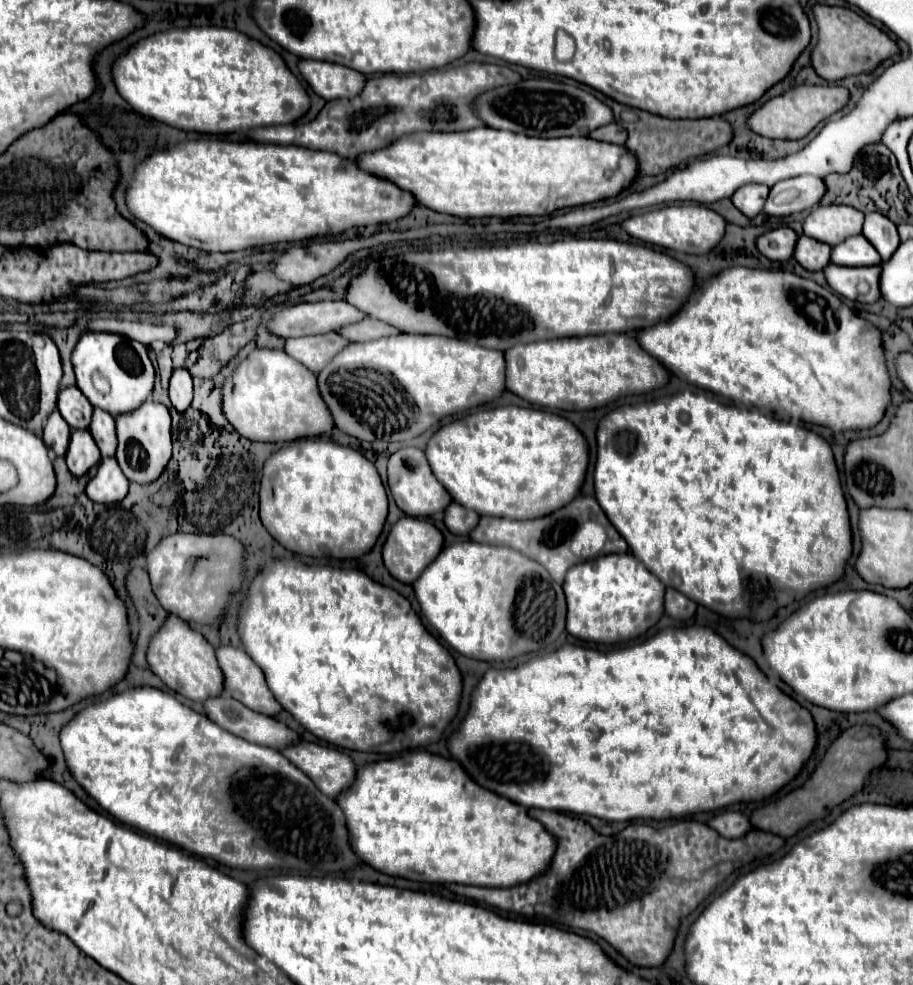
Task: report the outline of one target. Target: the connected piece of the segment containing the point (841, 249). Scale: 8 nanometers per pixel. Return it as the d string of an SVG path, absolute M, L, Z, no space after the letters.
M851 236L831 252L831 262L839 266L875 266L881 262L881 256L875 252L871 242L865 236Z

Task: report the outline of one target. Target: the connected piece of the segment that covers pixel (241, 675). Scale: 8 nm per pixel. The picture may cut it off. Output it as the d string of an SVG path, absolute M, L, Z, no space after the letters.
M221 646L217 648L217 660L225 674L225 692L267 716L277 716L283 708L271 694L263 670L245 654L243 648Z

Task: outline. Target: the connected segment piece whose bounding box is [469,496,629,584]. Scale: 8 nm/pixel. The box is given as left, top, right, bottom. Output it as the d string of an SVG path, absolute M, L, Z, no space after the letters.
M577 496L571 504L563 506L561 510L549 514L549 516L543 516L543 518L537 518L537 520L523 520L523 522L517 522L517 520L509 520L509 518L489 518L489 516L483 516L479 526L469 534L471 540L477 540L477 542L489 542L489 544L501 544L501 546L511 546L513 550L519 550L521 554L537 560L551 576L553 580L557 580L559 584L563 584L565 580L565 574L571 566L579 564L581 560L571 552L569 544L571 544L571 536L575 534L575 530L589 522L589 520L597 520L605 532L607 532L607 542L609 542L609 550L611 552L627 552L627 542L621 538L621 534L613 528L613 524L607 520L605 512L601 510L599 514L599 504L593 496Z

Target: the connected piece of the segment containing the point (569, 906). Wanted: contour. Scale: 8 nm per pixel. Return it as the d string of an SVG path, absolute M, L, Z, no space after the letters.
M531 808L529 816L537 818L559 840L553 864L545 876L513 888L455 884L447 888L501 910L533 918L543 916L567 928L593 932L621 950L635 966L663 964L673 950L681 920L689 916L717 884L739 870L739 866L765 860L785 846L785 838L763 830L751 830L739 840L727 840L707 824L695 820L679 820L665 828L631 824L617 836L601 838L601 834L577 816L541 812L539 808Z

